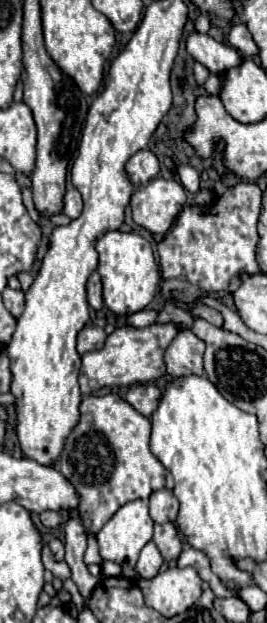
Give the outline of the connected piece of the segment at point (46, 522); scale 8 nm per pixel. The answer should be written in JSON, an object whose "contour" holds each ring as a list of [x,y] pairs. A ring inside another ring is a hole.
{"contour":[[[43,512],[43,514],[39,516],[39,520],[41,520],[41,524],[43,524],[47,530],[59,528],[59,526],[65,522],[59,512]]]}

